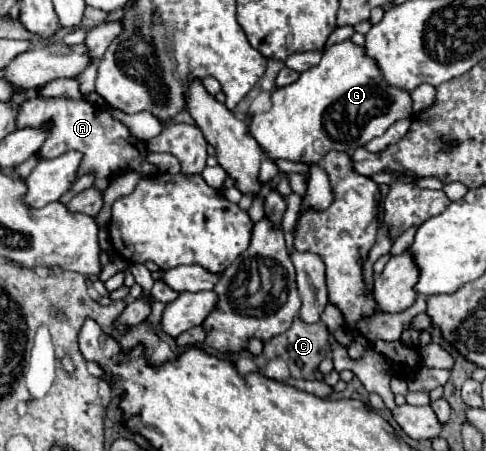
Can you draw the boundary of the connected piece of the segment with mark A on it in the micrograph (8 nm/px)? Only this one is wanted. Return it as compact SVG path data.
M28 99L22 103L22 111L18 115L18 127L40 127L42 123L52 121L50 135L38 155L42 159L58 157L66 151L82 151L84 159L80 165L80 175L84 173L96 173L96 183L100 191L104 191L110 183L110 179L124 171L140 171L142 175L148 175L156 167L146 161L148 149L142 139L136 139L128 133L128 129L114 121L110 113L104 107L94 107L86 101L74 101L74 99Z

